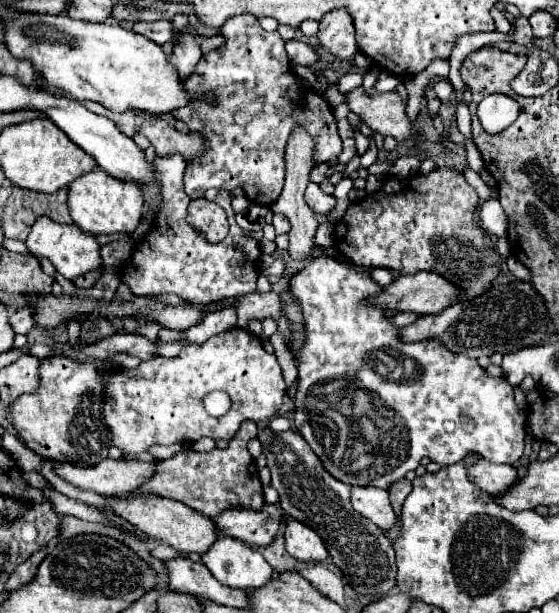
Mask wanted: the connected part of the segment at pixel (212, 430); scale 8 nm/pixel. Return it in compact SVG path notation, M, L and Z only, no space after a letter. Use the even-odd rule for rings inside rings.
M229 329L223 331L201 345L185 347L175 359L155 357L143 361L135 369L113 369L105 375L105 401L103 401L103 419L111 431L111 442L119 447L125 457L133 457L145 453L151 445L173 445L173 443L187 443L197 441L201 437L211 439L231 439L241 427L243 421L251 419L255 423L263 419L271 419L285 397L287 385L283 381L281 367L275 355L263 349L263 343L257 335L245 329ZM209 391L225 391L231 397L231 409L223 417L211 417L203 407L203 397Z

